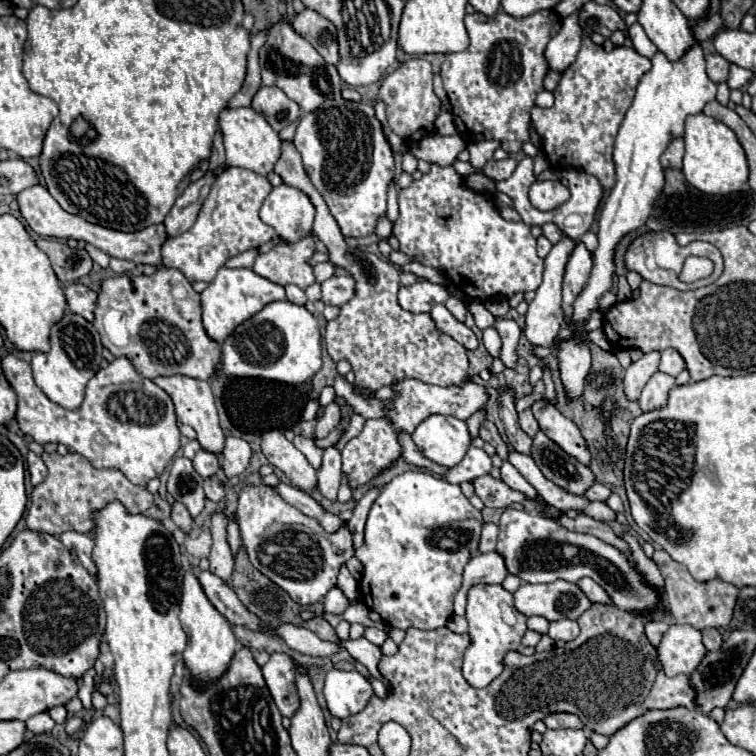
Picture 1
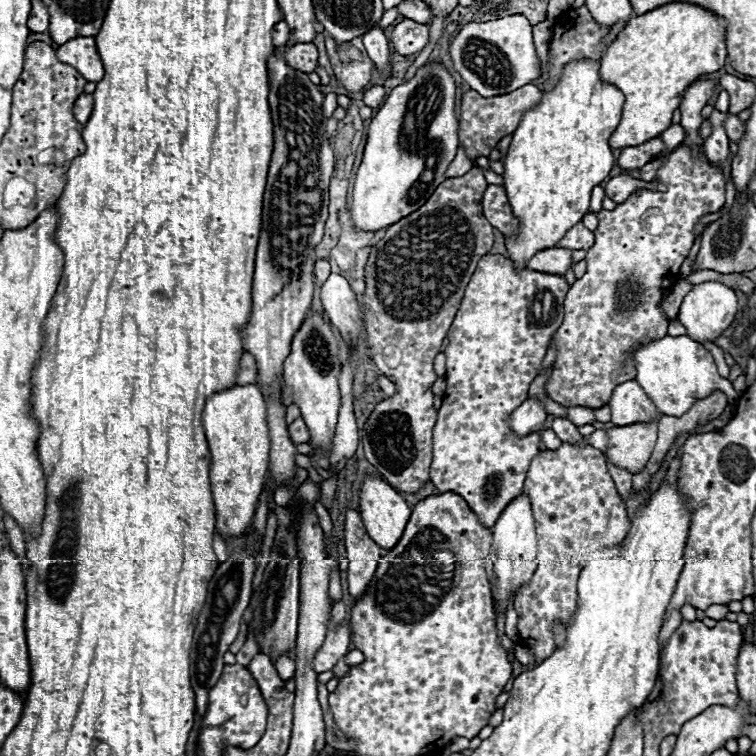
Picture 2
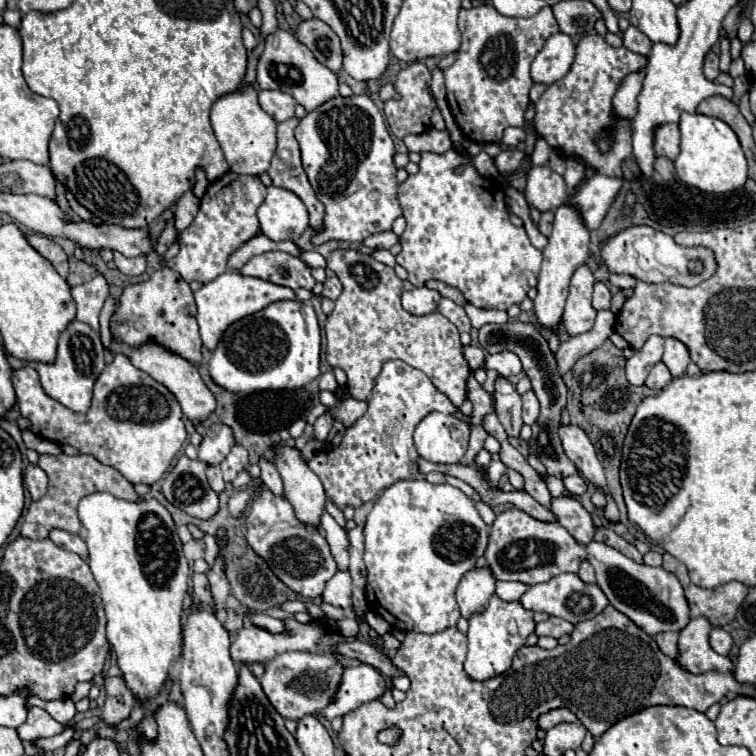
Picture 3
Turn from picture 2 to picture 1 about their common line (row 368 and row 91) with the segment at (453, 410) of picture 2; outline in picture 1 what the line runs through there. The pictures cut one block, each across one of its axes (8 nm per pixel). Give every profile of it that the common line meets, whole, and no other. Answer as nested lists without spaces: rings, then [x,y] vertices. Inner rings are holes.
[[[502,10],[494,16],[474,12],[466,14],[464,24],[470,46],[464,52],[448,54],[442,64],[454,124],[464,142],[500,140],[502,148],[514,154],[522,142],[530,140],[530,110],[548,72],[544,48],[558,34],[560,16],[554,10],[540,10],[524,18],[514,18]]]

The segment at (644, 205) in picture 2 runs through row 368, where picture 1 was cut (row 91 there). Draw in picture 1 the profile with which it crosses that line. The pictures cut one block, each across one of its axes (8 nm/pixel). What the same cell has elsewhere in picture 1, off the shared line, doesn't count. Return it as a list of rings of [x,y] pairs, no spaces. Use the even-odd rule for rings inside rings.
[[[588,36],[582,40],[582,48],[578,52],[576,62],[562,72],[562,78],[558,86],[554,88],[554,106],[552,108],[532,108],[532,122],[538,128],[538,134],[542,138],[542,148],[546,152],[546,158],[554,170],[566,170],[566,168],[580,168],[600,180],[604,190],[610,190],[616,184],[616,168],[612,160],[614,152],[614,140],[618,134],[618,128],[624,120],[626,110],[632,104],[638,80],[650,70],[650,60],[640,56],[634,48],[628,46],[616,46],[612,52],[606,52],[602,46],[594,44]]]

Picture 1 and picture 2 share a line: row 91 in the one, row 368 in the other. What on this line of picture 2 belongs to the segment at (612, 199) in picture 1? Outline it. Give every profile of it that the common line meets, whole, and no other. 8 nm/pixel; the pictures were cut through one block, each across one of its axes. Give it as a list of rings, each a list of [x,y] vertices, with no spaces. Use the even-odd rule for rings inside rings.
[[[664,336],[660,340],[650,342],[648,346],[636,352],[634,364],[638,370],[636,382],[656,404],[660,414],[666,416],[686,414],[696,400],[706,398],[714,390],[722,390],[732,400],[738,398],[738,392],[732,388],[732,384],[726,378],[718,376],[712,354],[702,344],[690,340],[688,336]]]

